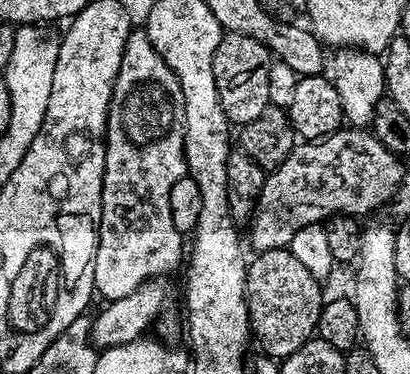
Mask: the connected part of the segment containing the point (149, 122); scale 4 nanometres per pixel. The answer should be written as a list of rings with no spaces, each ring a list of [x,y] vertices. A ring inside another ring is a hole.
[[[131,30],[128,41],[124,45],[124,57],[120,61],[118,76],[114,82],[112,95],[110,97],[110,108],[106,118],[106,160],[104,161],[104,173],[102,174],[102,212],[96,224],[98,233],[98,248],[94,254],[94,290],[99,296],[103,295],[103,300],[109,301],[122,297],[128,297],[133,290],[137,289],[141,283],[155,277],[166,277],[166,274],[177,265],[178,261],[184,257],[184,243],[182,247],[183,232],[172,225],[172,185],[180,181],[186,175],[186,158],[184,157],[184,101],[182,100],[182,90],[180,81],[168,69],[164,57],[156,53],[152,41],[148,41],[145,30]]]

